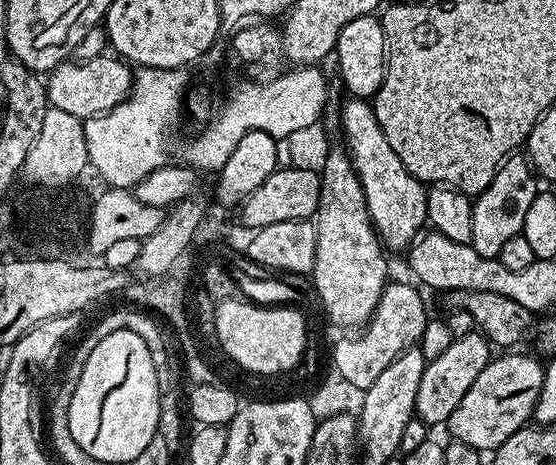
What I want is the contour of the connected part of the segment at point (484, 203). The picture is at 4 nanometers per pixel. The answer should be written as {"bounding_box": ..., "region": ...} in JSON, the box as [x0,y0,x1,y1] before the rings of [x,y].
{"bounding_box":[471,153,539,259],"region":[[[514,153],[498,167],[491,185],[483,189],[473,199],[473,216],[471,217],[471,245],[475,253],[488,259],[496,259],[499,249],[511,237],[521,234],[523,220],[527,218],[527,209],[539,193],[538,176],[529,165],[524,154]]]}

